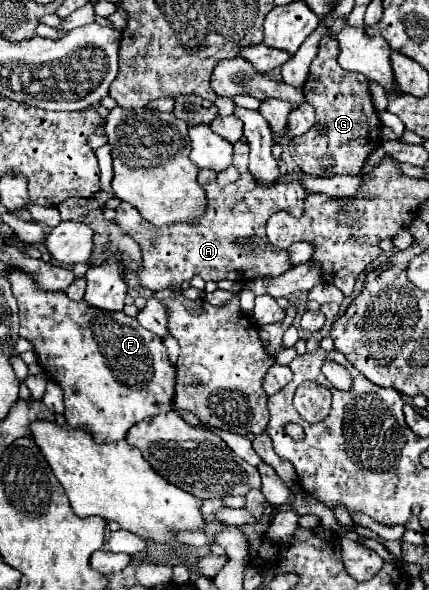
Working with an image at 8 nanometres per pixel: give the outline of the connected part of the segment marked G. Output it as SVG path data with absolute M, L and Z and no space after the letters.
M324 35L318 43L318 55L310 65L308 81L304 83L304 97L316 109L316 125L288 143L290 155L304 175L332 177L358 175L368 155L380 145L380 119L372 105L368 79L364 75L338 67L338 43Z

